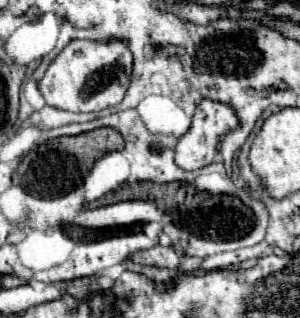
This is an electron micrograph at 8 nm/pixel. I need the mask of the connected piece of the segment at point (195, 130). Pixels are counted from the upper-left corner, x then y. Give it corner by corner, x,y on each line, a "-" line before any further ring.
203,100
197,106
189,132
179,138
175,148
175,164
181,170
199,170
213,162
217,142
229,130
235,130
239,120
231,106

